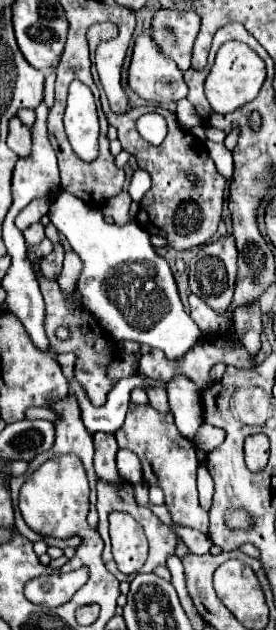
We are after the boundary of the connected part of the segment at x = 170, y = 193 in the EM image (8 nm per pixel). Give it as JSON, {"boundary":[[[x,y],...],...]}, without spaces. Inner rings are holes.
{"boundary":[[[114,23],[92,25],[86,33],[92,61],[91,73],[100,90],[100,102],[103,111],[106,111],[108,123],[118,129],[118,141],[122,143],[122,149],[128,151],[130,155],[134,155],[138,167],[148,171],[152,177],[152,187],[140,201],[136,221],[148,233],[156,233],[156,235],[164,237],[168,241],[168,247],[172,247],[176,251],[184,251],[184,249],[192,249],[192,247],[198,247],[202,243],[208,243],[212,239],[212,235],[216,233],[218,223],[220,223],[226,177],[222,177],[216,171],[214,161],[208,157],[208,149],[202,147],[204,143],[200,139],[196,139],[192,133],[180,129],[180,125],[176,123],[176,115],[172,111],[156,107],[156,105],[136,107],[136,109],[130,109],[128,113],[120,113],[120,115],[110,111],[109,102],[101,85],[94,61],[95,51],[100,41],[112,39],[116,35],[118,35],[118,27]],[[150,111],[164,115],[164,119],[168,123],[168,135],[158,147],[148,145],[148,141],[144,141],[136,131],[136,119],[144,113],[150,113]],[[188,173],[196,175],[196,183],[190,183],[186,179]]]}

